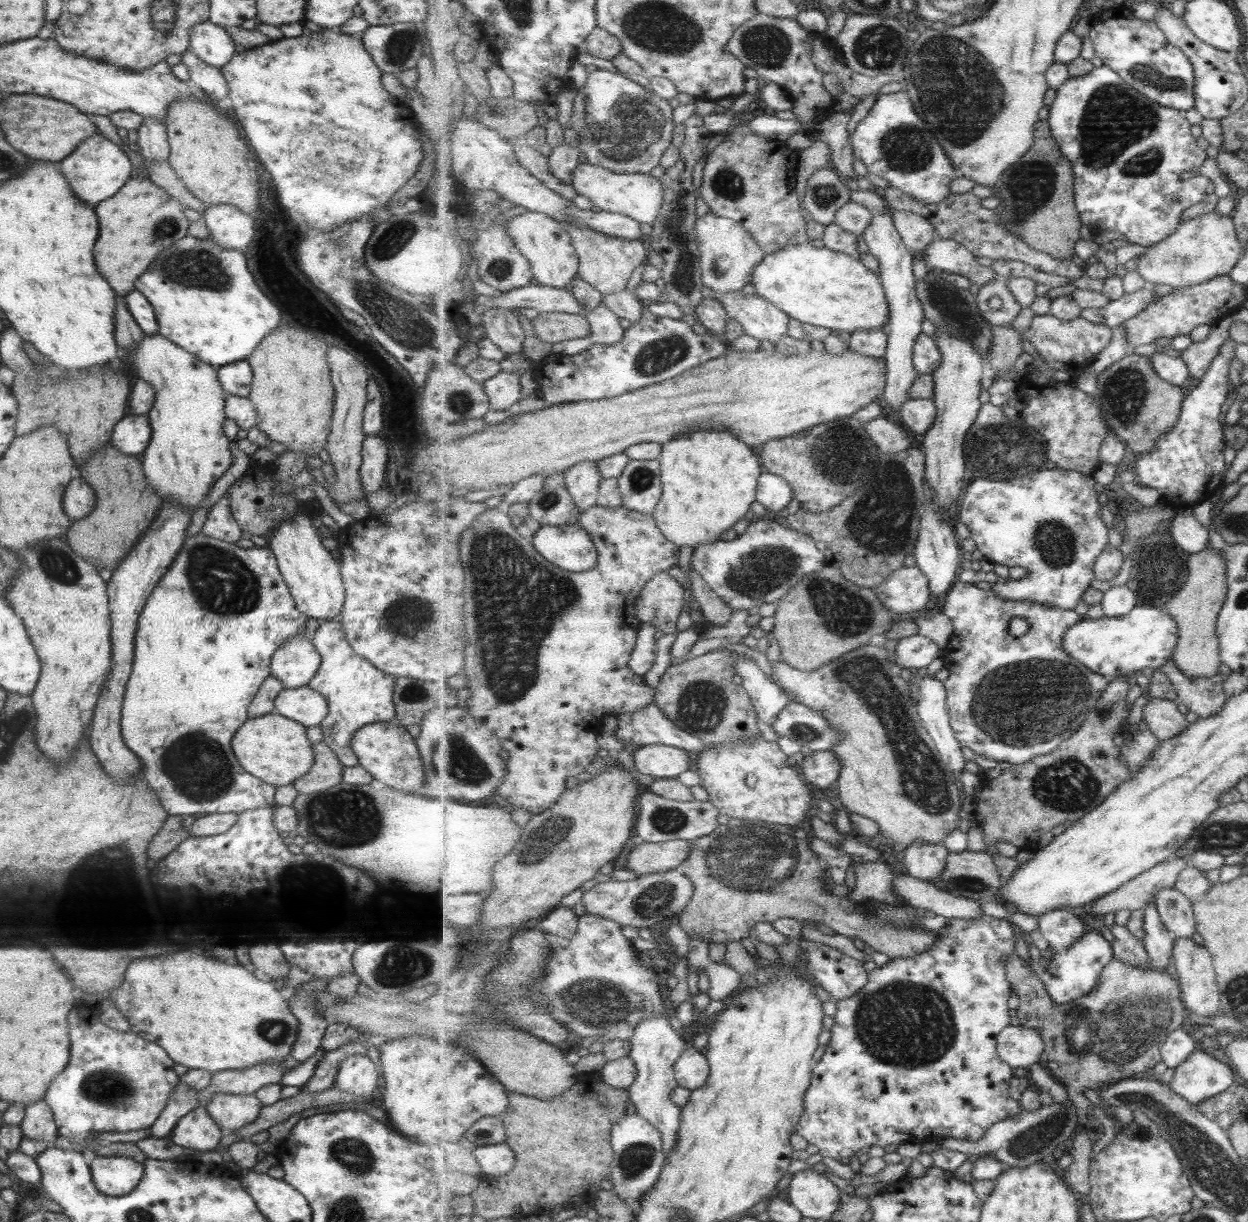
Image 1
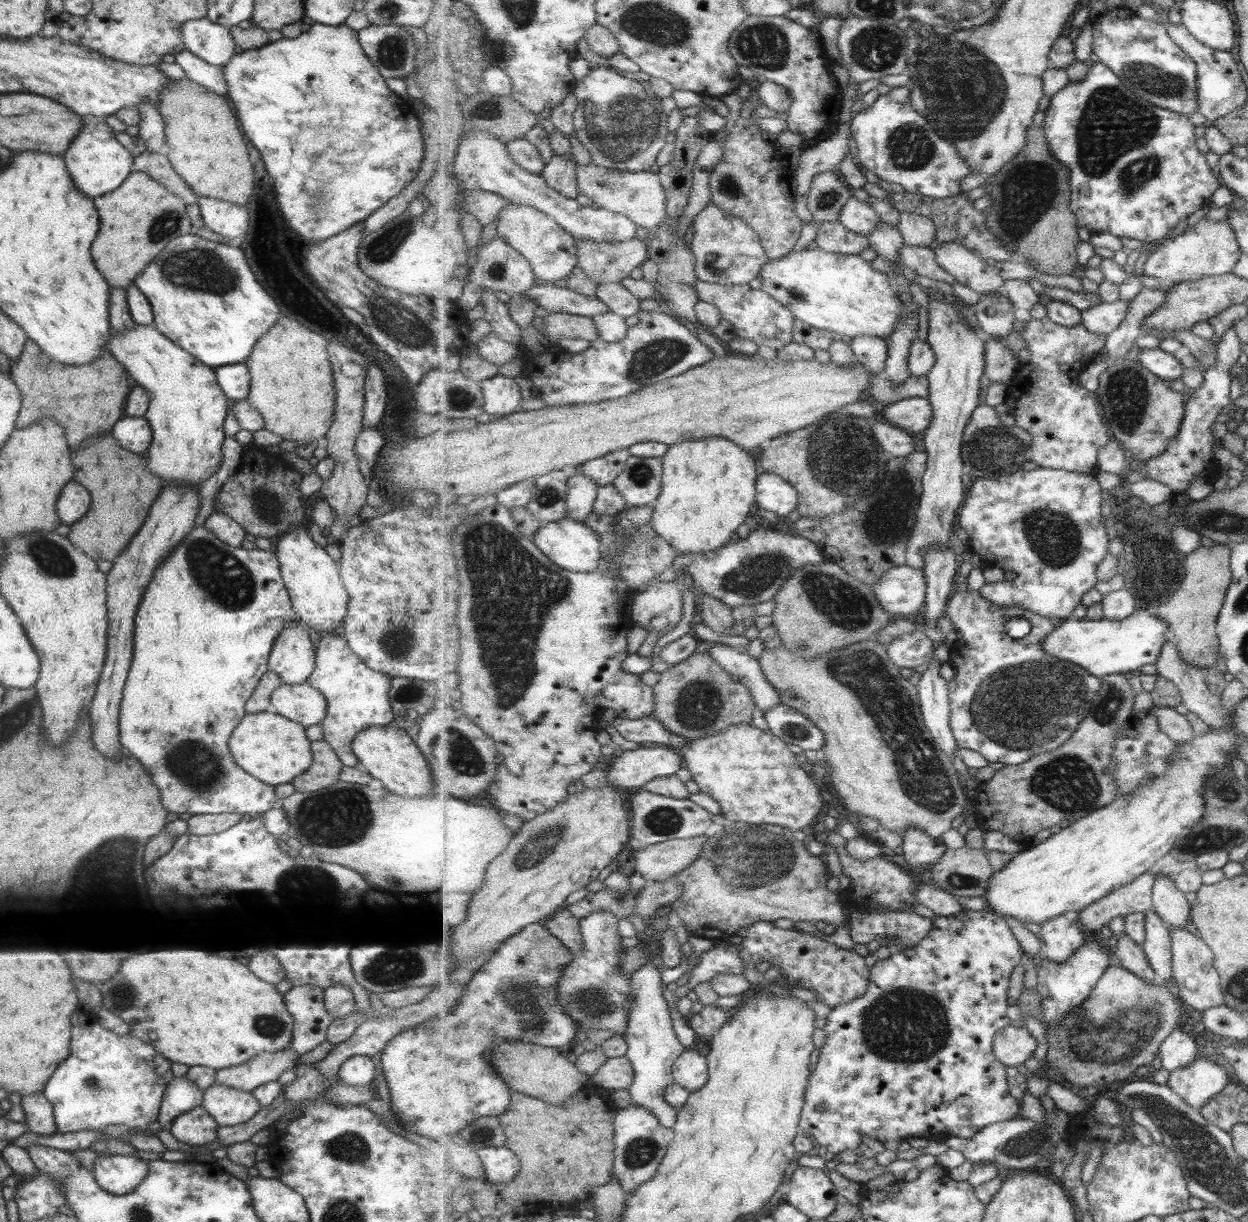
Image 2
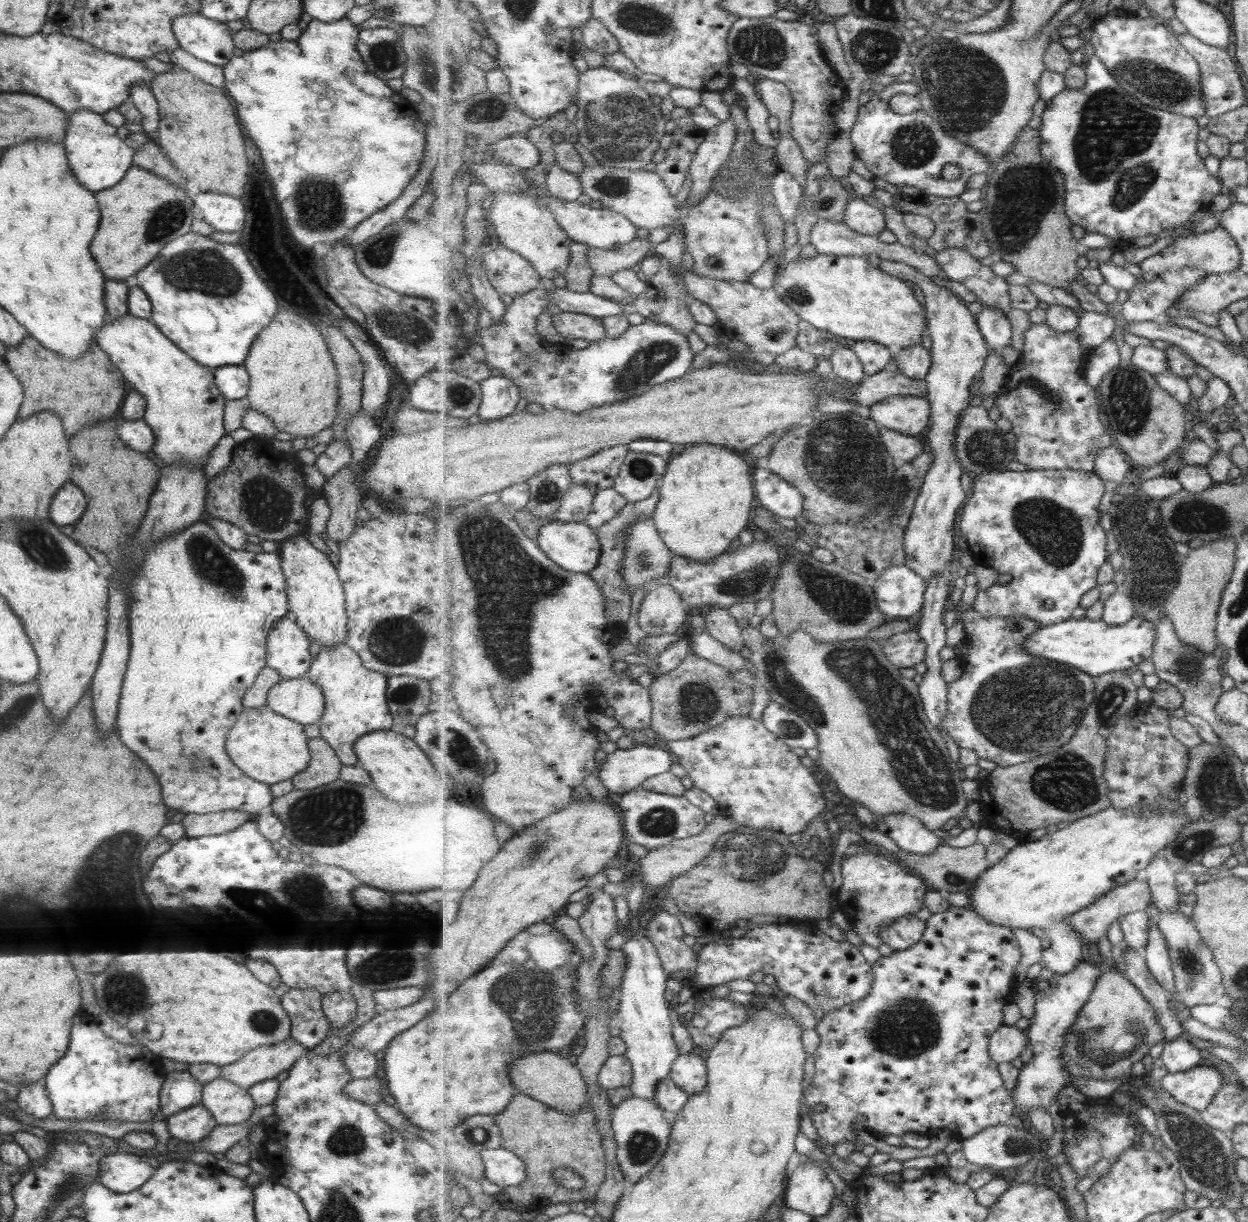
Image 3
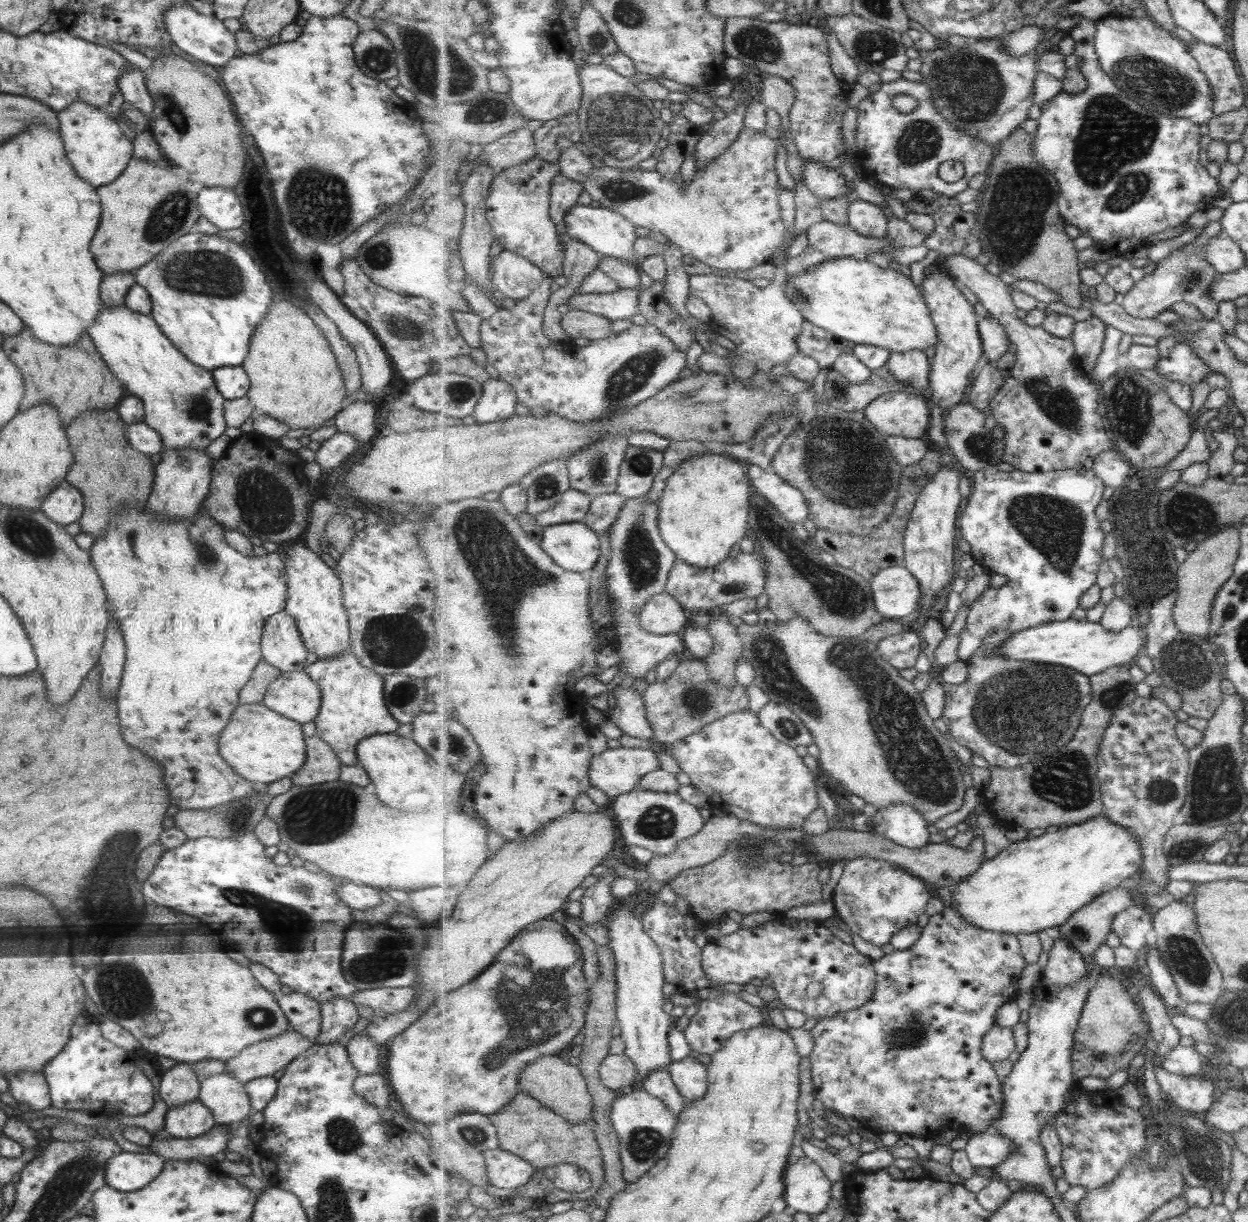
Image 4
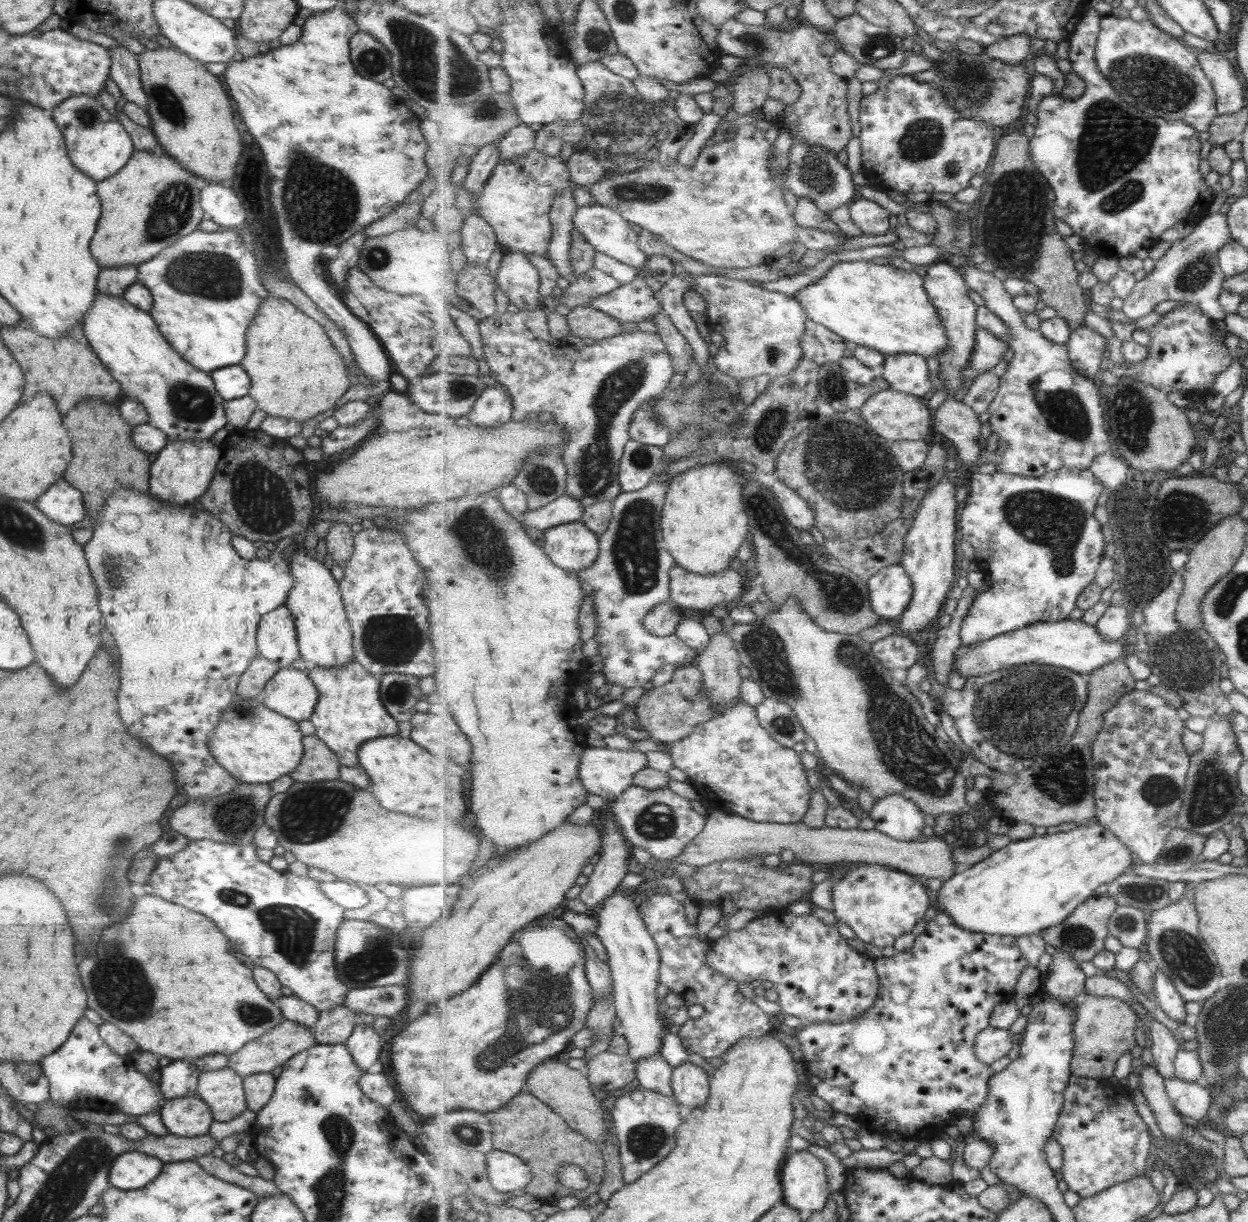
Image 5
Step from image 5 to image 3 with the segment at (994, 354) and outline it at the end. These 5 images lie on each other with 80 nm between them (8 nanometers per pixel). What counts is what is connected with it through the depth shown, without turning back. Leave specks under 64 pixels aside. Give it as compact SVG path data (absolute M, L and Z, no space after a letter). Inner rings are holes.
M984 304L984 309L979 314L976 314L976 318L990 351L1000 351L1011 344L1013 328L1011 328L1009 318L1005 317L1002 310Z

